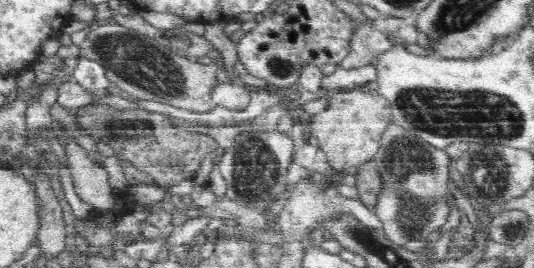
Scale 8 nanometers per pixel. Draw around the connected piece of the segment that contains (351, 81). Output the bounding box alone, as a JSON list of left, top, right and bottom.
[321,63,377,92]

